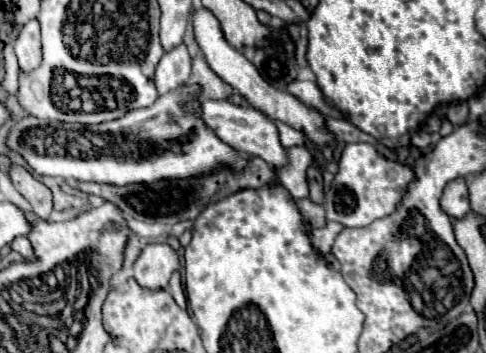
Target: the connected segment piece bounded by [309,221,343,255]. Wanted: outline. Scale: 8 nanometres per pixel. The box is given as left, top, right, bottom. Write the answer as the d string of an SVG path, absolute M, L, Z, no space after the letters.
M329 221L323 229L313 229L311 231L311 245L321 253L321 255L327 255L329 251L331 251L331 245L333 245L333 241L335 241L335 237L337 237L337 233L341 231L343 227L339 225L339 223L333 223L333 221Z

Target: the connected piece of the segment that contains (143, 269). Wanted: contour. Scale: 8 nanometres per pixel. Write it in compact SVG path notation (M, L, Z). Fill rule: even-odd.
M149 243L135 261L135 279L147 289L165 289L173 271L181 267L177 251L169 243Z

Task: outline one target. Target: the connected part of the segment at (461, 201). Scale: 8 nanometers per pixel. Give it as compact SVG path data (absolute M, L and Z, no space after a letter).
M455 179L455 181L447 183L443 197L441 197L441 207L451 219L461 219L461 217L465 217L465 213L469 213L465 179Z

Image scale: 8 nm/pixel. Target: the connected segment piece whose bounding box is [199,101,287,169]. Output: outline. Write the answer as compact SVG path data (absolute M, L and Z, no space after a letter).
M201 101L199 109L201 109L201 117L203 117L205 125L227 145L231 145L247 155L257 155L263 161L267 161L269 165L273 165L275 169L279 169L287 163L287 151L279 141L275 123L269 117L265 117L261 111L257 111L253 107L245 109L245 107L233 105L231 101Z

